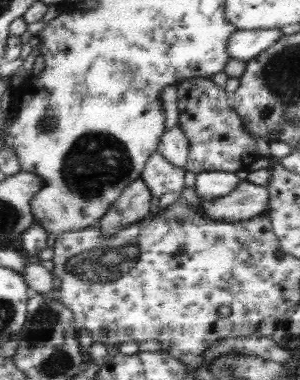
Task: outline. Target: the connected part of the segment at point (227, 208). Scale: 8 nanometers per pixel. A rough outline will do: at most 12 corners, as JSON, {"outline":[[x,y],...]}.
{"outline":[[242,181],[205,200],[213,220],[241,221],[269,208],[267,186]]}

